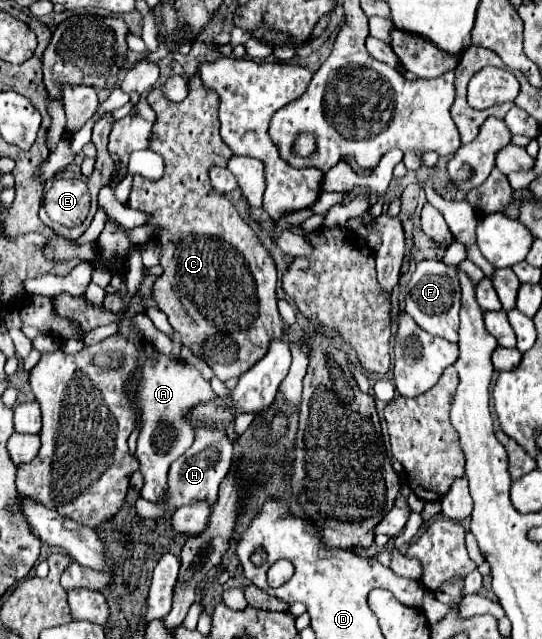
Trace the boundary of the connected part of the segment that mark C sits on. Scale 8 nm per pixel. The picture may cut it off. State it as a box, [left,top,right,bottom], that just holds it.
[128,75,288,381]

